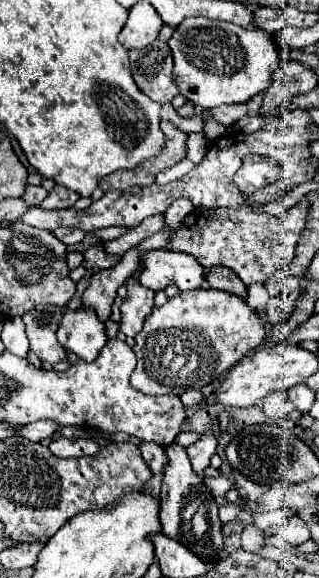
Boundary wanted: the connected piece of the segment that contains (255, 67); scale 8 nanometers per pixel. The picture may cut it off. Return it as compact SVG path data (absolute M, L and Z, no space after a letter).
M201 16L181 22L169 46L173 50L173 80L179 92L203 110L251 100L269 86L271 74L281 66L279 46L269 32Z

